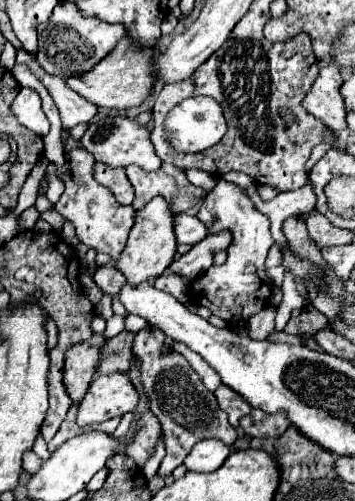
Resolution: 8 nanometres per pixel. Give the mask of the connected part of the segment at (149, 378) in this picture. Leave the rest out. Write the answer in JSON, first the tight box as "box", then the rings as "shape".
{"box":[134,324,238,478],"shape":[[[148,324],[144,330],[140,330],[134,338],[134,352],[142,368],[142,384],[146,394],[150,396],[150,410],[160,420],[164,430],[164,444],[166,444],[166,456],[160,464],[158,476],[166,478],[178,468],[184,458],[190,454],[190,450],[204,438],[216,438],[224,444],[232,446],[238,438],[236,430],[230,426],[224,410],[218,406],[212,392],[208,392],[200,380],[200,376],[194,372],[194,368],[188,364],[188,360],[172,350],[168,354],[162,354],[166,336],[158,326]]]}

